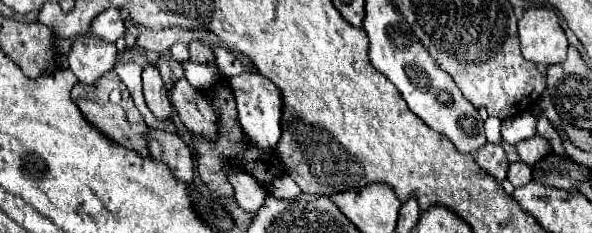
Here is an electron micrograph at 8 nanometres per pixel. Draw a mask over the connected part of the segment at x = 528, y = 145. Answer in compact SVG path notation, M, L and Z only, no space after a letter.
M532 136L528 140L522 140L516 144L518 148L518 154L520 154L520 160L526 162L526 164L536 164L538 160L542 160L544 156L548 156L552 152L552 146L550 142L546 142L546 138L542 136Z

